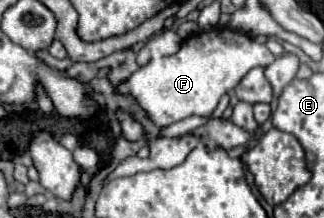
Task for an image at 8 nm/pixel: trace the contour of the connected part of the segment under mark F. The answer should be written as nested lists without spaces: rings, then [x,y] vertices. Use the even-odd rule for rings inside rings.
[[[227,27],[211,29],[189,37],[177,53],[151,59],[149,65],[139,67],[119,85],[119,91],[137,97],[137,103],[157,125],[171,125],[191,115],[209,117],[219,99],[235,89],[253,67],[267,67],[273,59],[273,53],[265,45],[255,43],[245,33]]]

